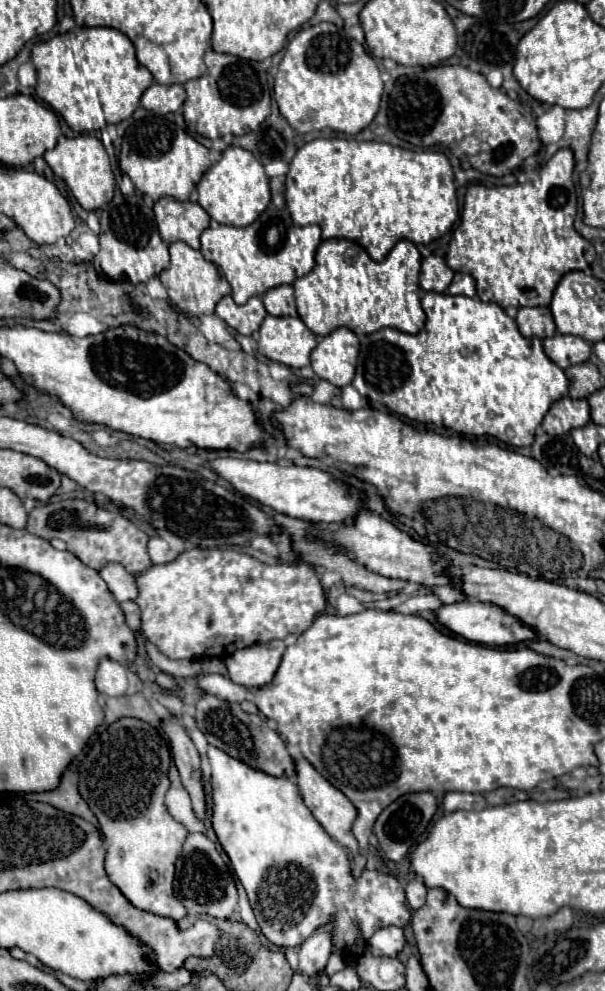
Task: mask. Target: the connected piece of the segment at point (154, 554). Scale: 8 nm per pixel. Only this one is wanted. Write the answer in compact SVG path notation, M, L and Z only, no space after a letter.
M152 537L150 543L148 543L148 553L150 553L150 559L154 565L164 565L164 563L170 563L178 557L178 551L174 551L164 539L160 537Z

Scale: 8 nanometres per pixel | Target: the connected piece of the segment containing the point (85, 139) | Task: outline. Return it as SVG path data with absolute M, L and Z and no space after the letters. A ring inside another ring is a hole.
M62 135L58 139L58 145L52 151L44 153L44 159L50 165L50 169L58 177L62 177L66 181L66 185L74 193L76 201L86 211L100 209L102 205L106 205L106 203L112 201L116 181L114 181L114 173L112 173L112 167L110 167L108 153L106 153L104 145L96 137L92 137L92 135L80 135L80 137L68 139L68 137Z

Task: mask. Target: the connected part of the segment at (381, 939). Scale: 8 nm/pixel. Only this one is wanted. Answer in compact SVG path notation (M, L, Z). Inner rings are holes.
M384 927L368 941L368 951L374 957L396 957L406 945L404 931L400 927Z

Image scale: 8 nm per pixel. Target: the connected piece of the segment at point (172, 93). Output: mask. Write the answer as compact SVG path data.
M154 83L142 95L142 107L156 113L156 115L174 113L182 107L184 101L186 101L186 91L182 85L158 85L158 83Z

